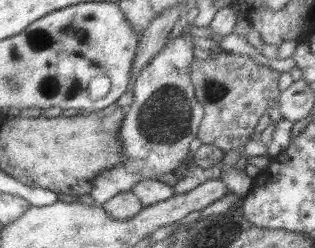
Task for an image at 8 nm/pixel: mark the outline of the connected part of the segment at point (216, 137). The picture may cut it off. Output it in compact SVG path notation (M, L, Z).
M223 52L210 61L195 58L191 76L198 101L204 108L198 137L204 144L215 145L224 152L245 145L258 119L268 112L272 100L280 95L277 87L279 71L257 65L247 55Z

